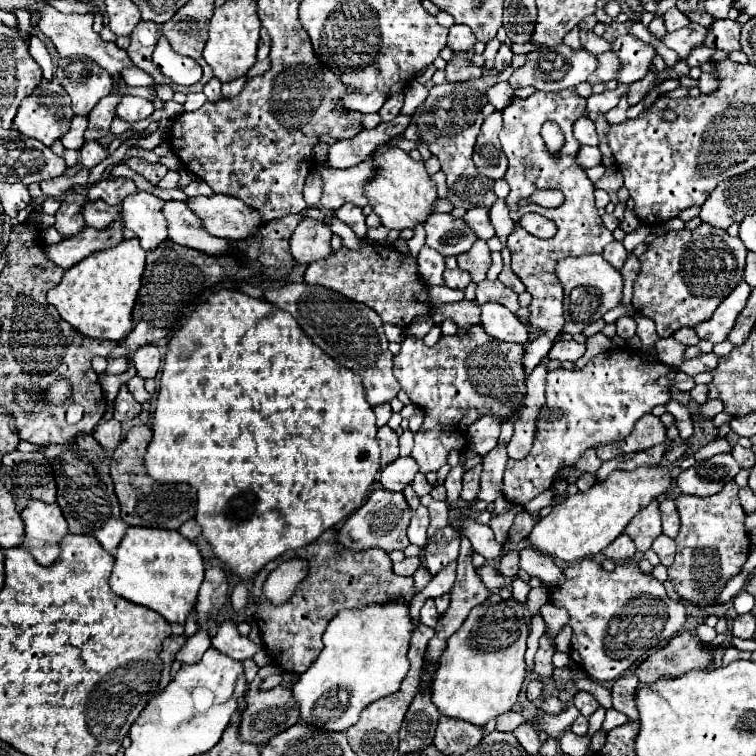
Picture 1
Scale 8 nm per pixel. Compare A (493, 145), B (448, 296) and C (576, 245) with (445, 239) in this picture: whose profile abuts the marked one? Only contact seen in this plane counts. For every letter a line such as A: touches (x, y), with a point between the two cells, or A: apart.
A: apart
B: apart
C: apart

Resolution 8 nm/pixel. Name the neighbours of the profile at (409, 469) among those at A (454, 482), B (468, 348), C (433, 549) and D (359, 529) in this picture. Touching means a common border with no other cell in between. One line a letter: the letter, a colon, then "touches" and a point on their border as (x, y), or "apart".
A: apart
B: touches (415, 462)
C: apart
D: touches (391, 490)

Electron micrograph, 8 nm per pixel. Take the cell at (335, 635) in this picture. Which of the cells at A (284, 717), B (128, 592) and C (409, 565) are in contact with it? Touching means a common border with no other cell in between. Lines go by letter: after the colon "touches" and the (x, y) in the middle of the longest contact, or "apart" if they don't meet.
A: touches (296, 702)
B: apart
C: apart

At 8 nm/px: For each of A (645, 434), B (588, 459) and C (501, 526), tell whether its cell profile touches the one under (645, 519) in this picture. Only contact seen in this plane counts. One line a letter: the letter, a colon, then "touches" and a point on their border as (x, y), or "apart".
A: apart
B: apart
C: apart

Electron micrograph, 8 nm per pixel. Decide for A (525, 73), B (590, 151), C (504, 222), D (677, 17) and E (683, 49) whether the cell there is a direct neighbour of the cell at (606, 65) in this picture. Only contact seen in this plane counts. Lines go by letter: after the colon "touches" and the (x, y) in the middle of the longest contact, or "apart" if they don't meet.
A: touches (593, 70)
B: apart
C: apart
D: apart
E: apart

